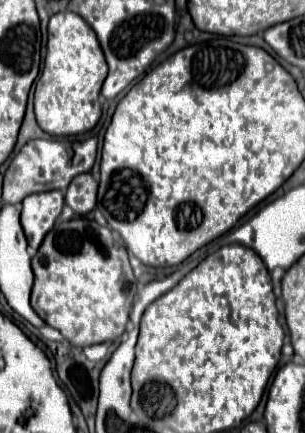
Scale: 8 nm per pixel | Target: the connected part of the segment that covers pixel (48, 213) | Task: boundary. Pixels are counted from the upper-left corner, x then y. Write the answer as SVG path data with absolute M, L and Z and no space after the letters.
M59 190L31 194L23 200L21 224L27 236L31 254L37 252L41 240L51 230L55 218L61 214L61 208L63 208L63 192Z

